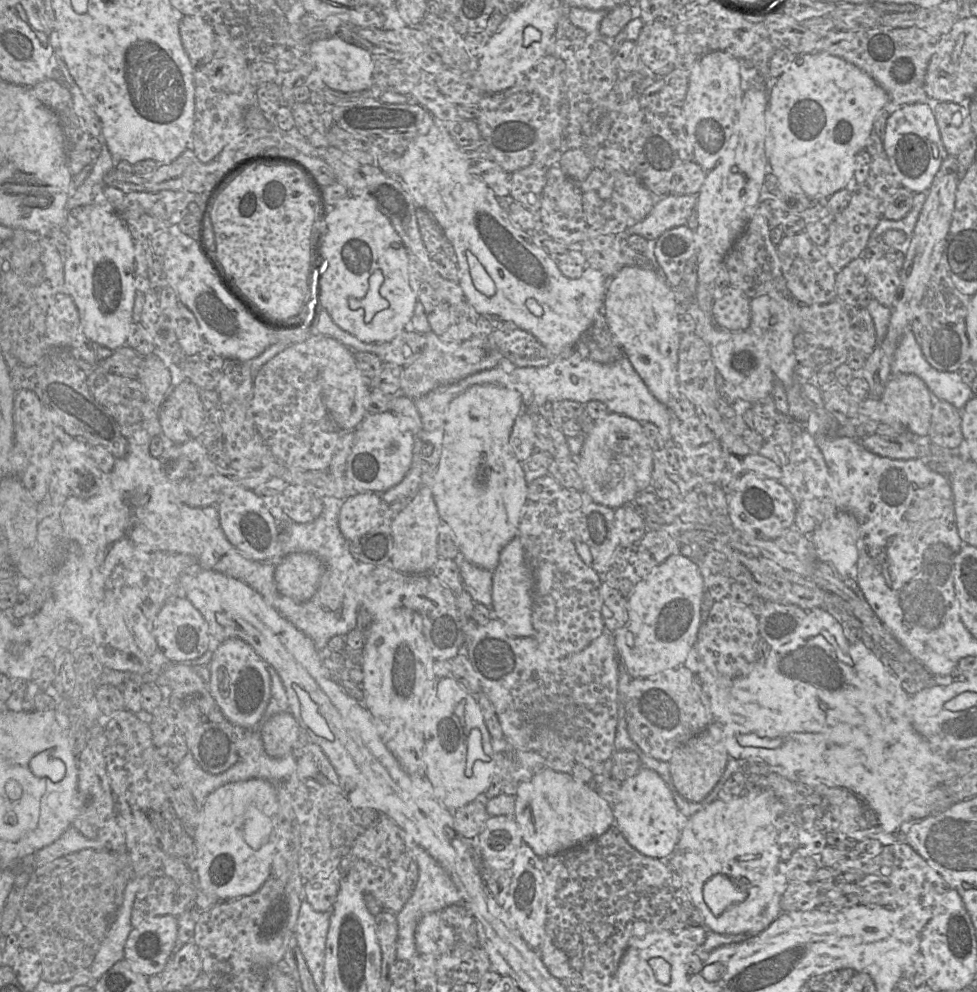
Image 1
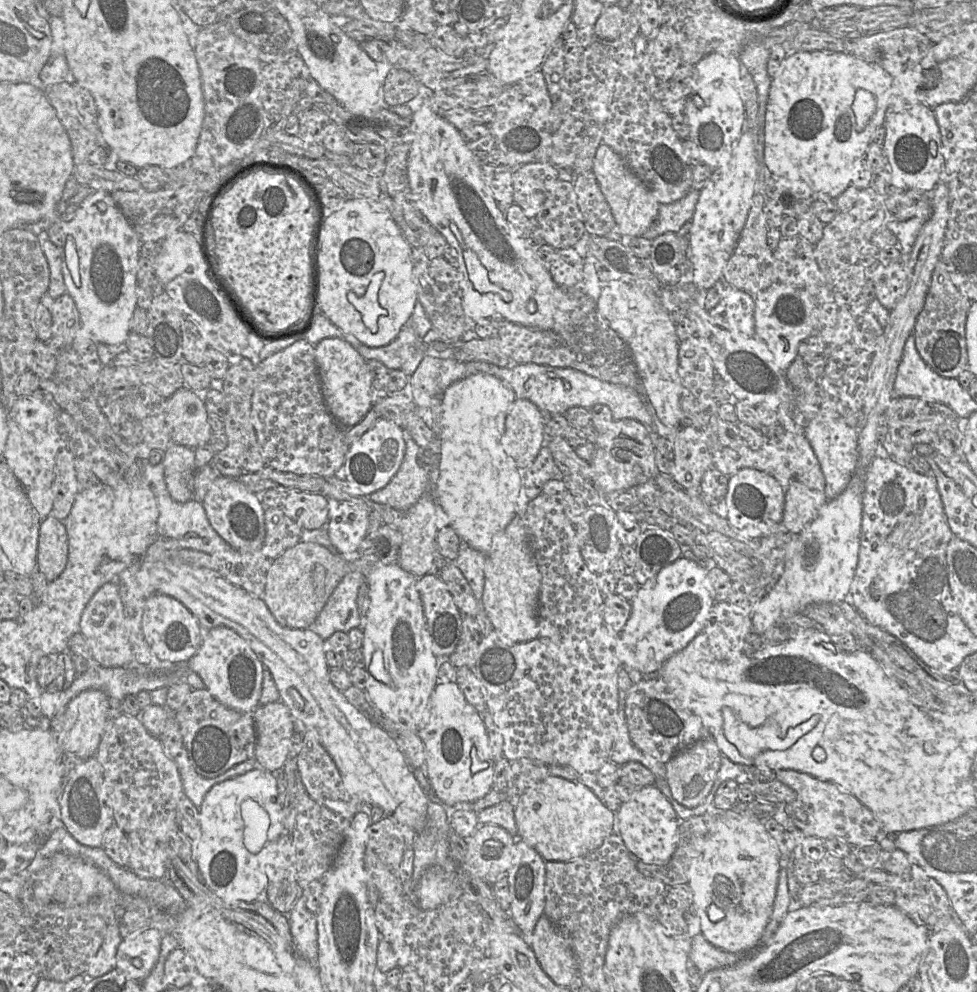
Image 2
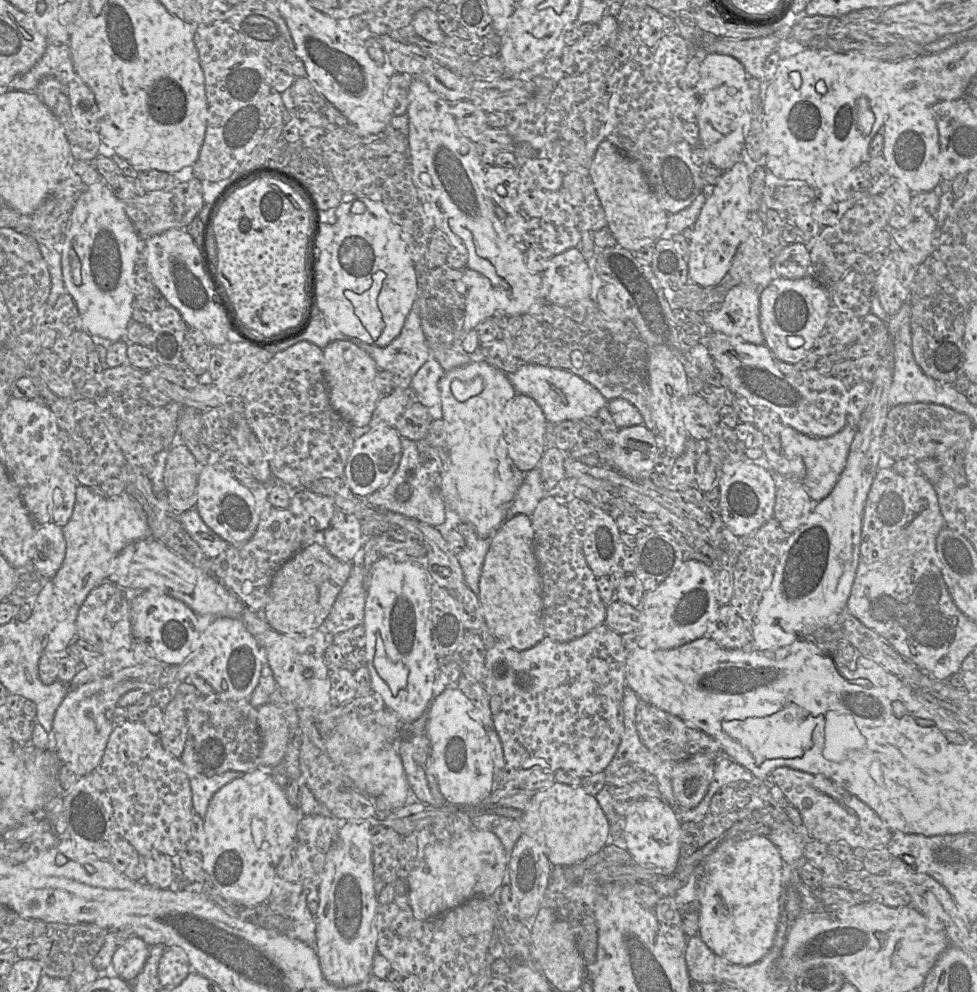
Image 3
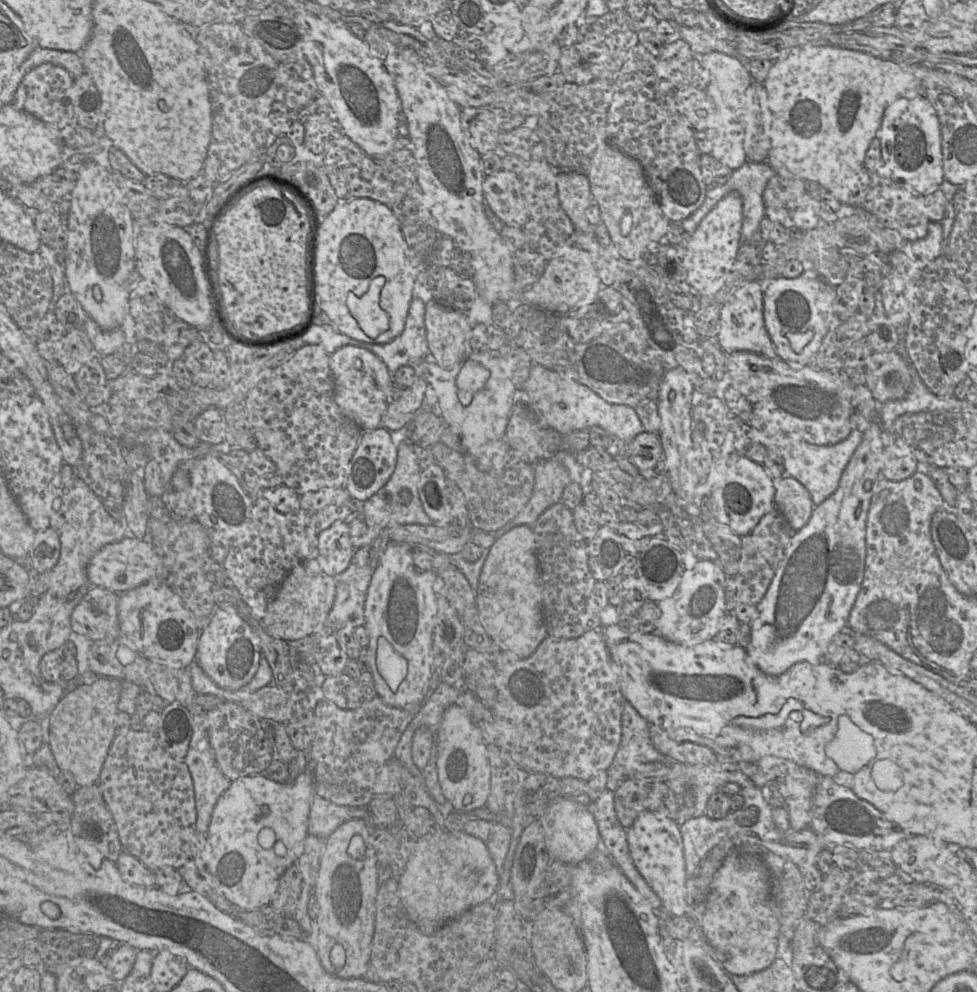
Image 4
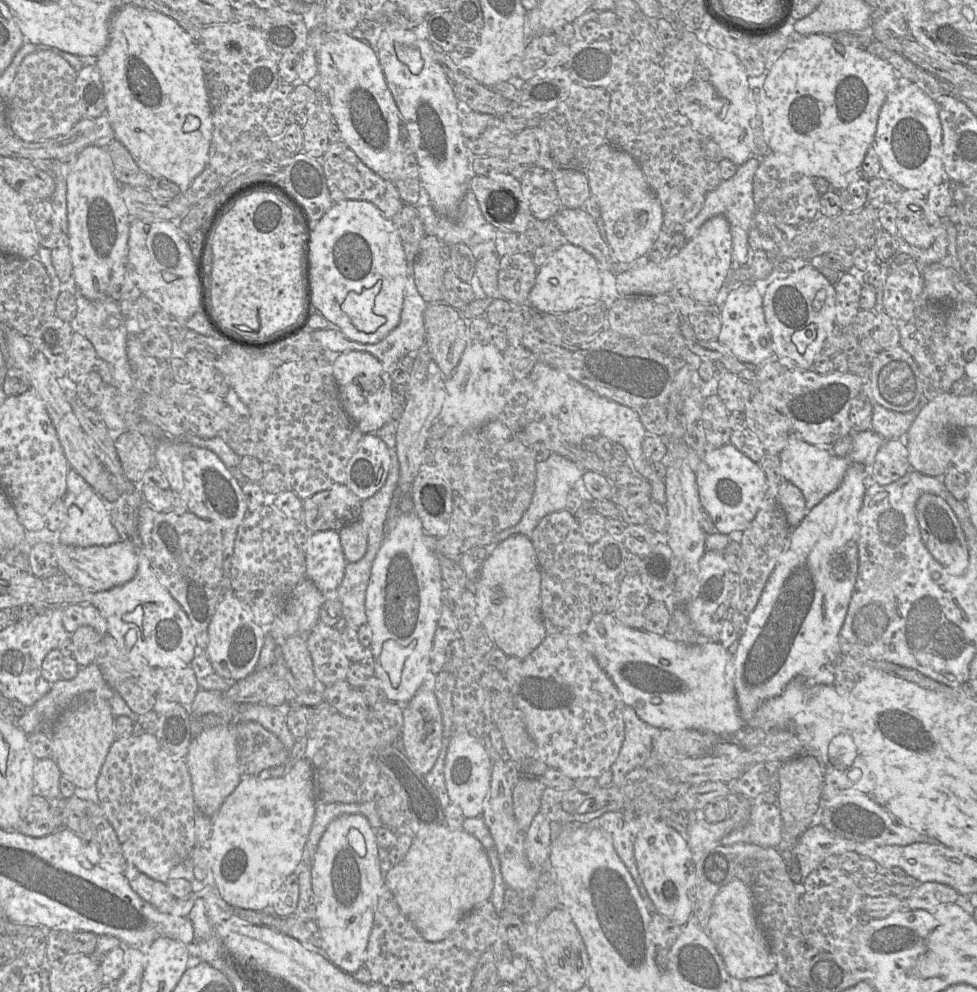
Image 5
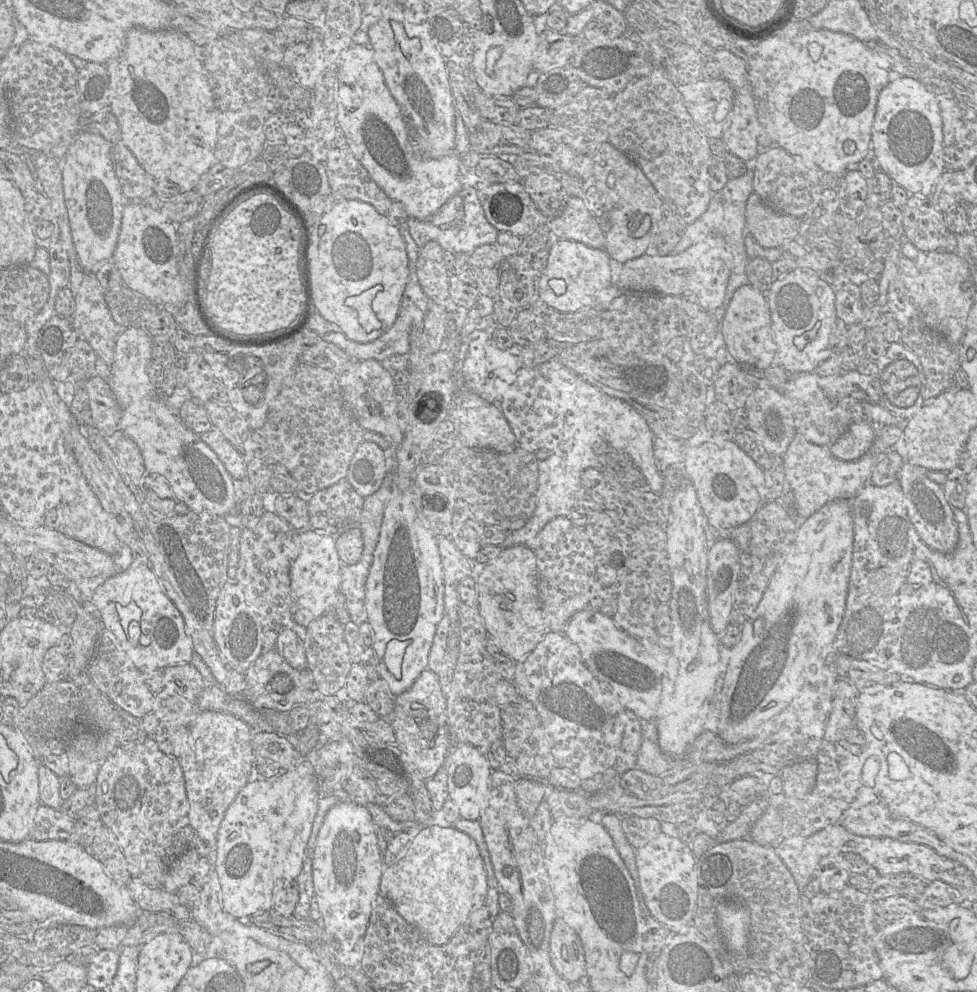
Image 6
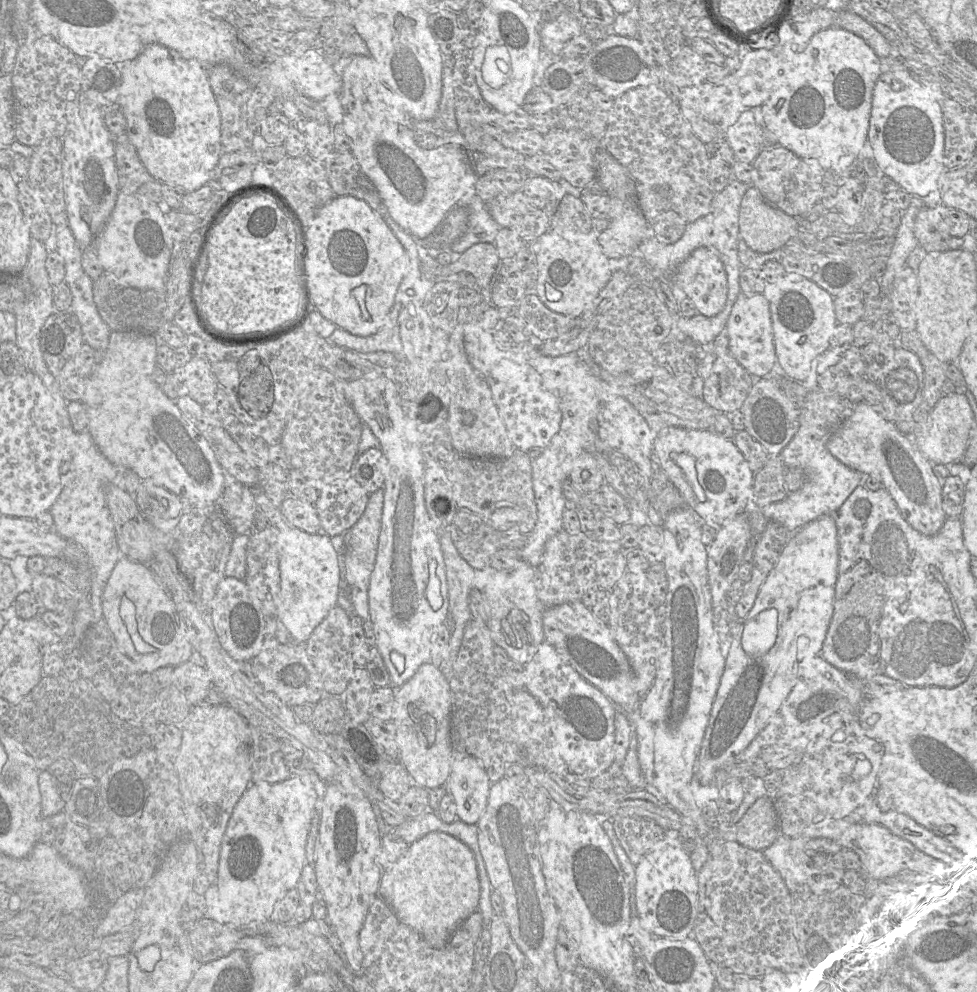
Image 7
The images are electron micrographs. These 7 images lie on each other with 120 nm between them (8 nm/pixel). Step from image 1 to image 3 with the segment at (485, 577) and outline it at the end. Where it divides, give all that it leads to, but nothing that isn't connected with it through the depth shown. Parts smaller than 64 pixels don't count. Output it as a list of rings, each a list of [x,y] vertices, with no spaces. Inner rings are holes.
[[[461,521],[457,530],[464,537],[465,547],[457,555],[467,586],[479,597],[479,582],[490,538],[481,537],[468,522]]]

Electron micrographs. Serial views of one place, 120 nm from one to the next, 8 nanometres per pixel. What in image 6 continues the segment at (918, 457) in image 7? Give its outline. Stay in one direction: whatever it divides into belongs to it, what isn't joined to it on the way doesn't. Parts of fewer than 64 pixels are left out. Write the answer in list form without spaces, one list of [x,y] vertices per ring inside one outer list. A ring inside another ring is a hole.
[[[867,419],[851,423],[847,430],[829,446],[830,453],[842,461],[854,461],[864,455],[876,437],[876,426]],[[904,462],[897,473],[904,495],[907,516],[923,543],[929,548],[944,554],[952,553],[958,544],[958,527],[953,507],[944,496],[942,486],[930,480],[926,471]]]

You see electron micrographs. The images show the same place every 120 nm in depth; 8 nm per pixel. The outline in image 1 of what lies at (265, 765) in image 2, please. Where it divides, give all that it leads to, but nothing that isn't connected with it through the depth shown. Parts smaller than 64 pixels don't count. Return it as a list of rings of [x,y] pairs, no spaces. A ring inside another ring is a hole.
[[[289,711],[270,717],[260,729],[266,754],[272,758],[281,758],[289,754],[299,730],[299,723]]]

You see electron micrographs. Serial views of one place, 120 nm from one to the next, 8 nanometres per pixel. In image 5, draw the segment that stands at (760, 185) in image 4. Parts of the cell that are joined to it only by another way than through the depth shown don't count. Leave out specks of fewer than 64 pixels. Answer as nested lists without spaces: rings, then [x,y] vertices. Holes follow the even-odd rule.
[[[750,158],[738,166],[737,172],[733,177],[728,180],[722,180],[717,188],[707,192],[700,212],[693,219],[683,224],[682,232],[687,240],[690,240],[698,233],[707,220],[717,215],[724,216],[729,222],[732,235],[732,270],[745,266],[748,259],[748,237],[751,228],[755,226],[754,217],[757,211],[753,196],[753,180],[759,164],[760,159]]]

